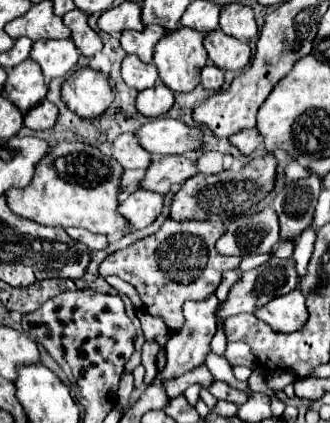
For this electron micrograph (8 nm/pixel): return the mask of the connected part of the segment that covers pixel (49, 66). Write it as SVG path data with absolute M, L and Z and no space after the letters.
M42 39L32 45L30 57L42 67L46 79L64 77L78 61L78 49L72 39Z

